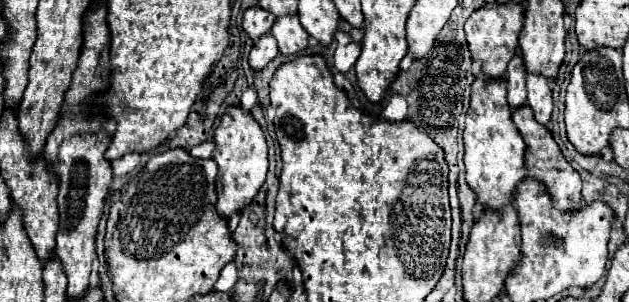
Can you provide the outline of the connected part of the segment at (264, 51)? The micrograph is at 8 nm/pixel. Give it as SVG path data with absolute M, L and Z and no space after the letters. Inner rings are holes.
M267 33L265 37L257 39L251 53L249 53L249 65L253 69L263 69L271 59L275 59L279 55L279 49L277 49L277 41L271 33Z

